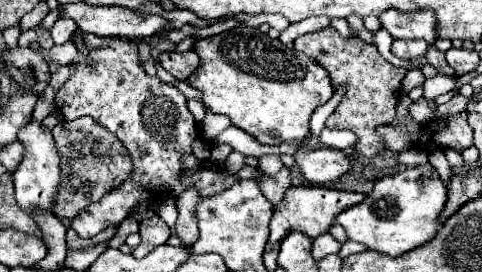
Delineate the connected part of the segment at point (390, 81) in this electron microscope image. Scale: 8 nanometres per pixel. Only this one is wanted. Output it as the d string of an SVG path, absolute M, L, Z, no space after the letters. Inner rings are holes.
M333 27L297 37L295 49L303 51L315 63L319 63L323 69L327 69L333 89L345 87L343 99L337 105L335 113L327 119L325 127L353 131L357 135L357 143L351 149L347 149L347 155L359 165L369 165L373 161L373 157L383 149L379 137L375 135L375 127L387 125L389 121L395 119L401 79L405 77L407 71L387 63L375 45L363 43L359 37L343 39Z

